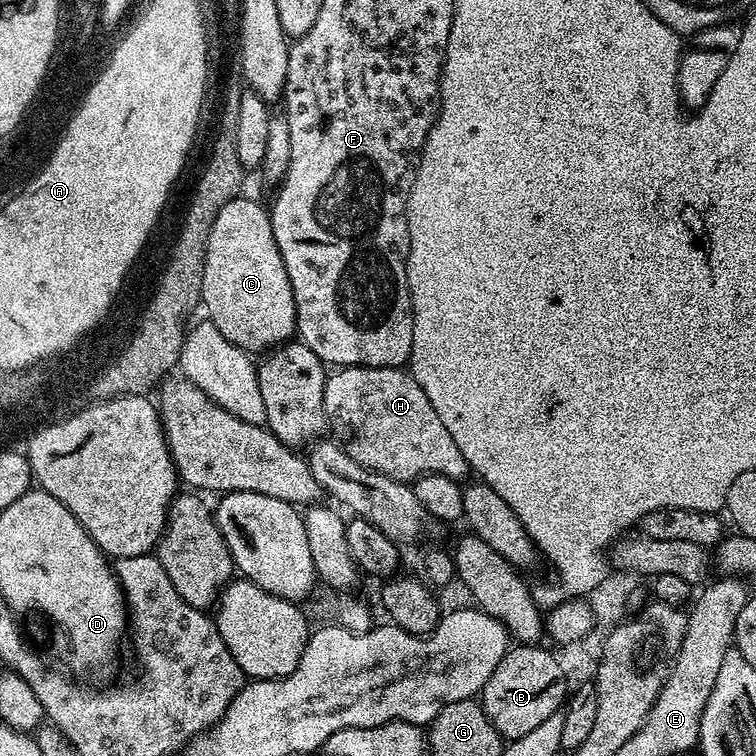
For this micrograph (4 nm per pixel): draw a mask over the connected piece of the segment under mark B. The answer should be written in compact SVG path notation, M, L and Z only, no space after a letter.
M536 644L509 647L502 662L498 662L498 670L490 674L490 682L480 691L479 705L505 741L522 738L537 729L550 714L561 711L569 695L570 685L556 661L557 653L540 647Z

